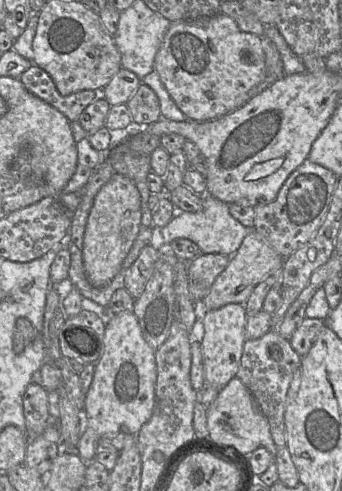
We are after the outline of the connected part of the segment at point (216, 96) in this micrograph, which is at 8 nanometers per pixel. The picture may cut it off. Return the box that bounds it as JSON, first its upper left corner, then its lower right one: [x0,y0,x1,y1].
[154,13,267,122]

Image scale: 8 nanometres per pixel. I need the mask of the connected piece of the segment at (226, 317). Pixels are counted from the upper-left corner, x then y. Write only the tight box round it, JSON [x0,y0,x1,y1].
[201,303,246,389]

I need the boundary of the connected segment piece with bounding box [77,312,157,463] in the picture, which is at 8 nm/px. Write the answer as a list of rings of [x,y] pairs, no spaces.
[[[134,312],[120,313],[109,319],[105,323],[103,353],[95,365],[92,384],[85,394],[84,412],[87,424],[77,445],[78,455],[84,463],[93,461],[97,453],[97,442],[101,436],[107,433],[136,435],[142,426],[150,420],[155,402],[156,380],[155,350],[144,339]]]

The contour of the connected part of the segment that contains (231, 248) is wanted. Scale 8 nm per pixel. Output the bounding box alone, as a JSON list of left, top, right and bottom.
[159,192,254,260]

